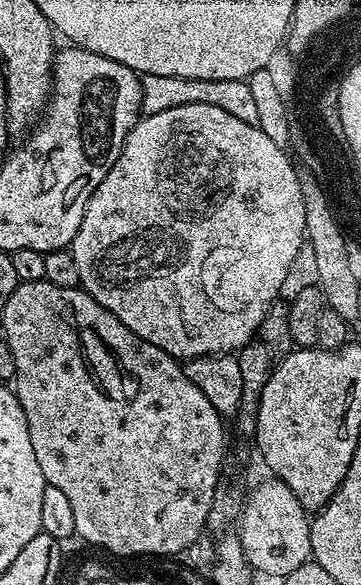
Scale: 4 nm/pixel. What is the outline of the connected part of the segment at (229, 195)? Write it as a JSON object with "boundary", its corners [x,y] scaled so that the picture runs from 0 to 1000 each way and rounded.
{"boundary":[[[518,176],[512,183],[432,190],[432,197],[385,198],[332,258],[332,272],[321,272],[310,292],[299,292],[277,320],[266,320],[244,340],[222,395],[211,395],[205,403],[199,431],[211,458],[222,463],[224,492],[235,494],[247,508],[266,511],[277,525],[310,532],[310,538],[321,538],[321,545],[332,545],[355,566],[388,573],[388,579],[443,593],[443,600],[465,607],[524,614],[587,610],[607,603],[645,605],[690,586],[709,559],[720,559],[720,545],[731,545],[759,516],[773,513],[787,470],[798,470],[798,456],[809,443],[820,443],[820,429],[831,429],[842,417],[848,362],[842,333],[831,333],[825,297],[806,263],[784,250],[742,238],[715,212],[673,210],[609,183],[587,183],[576,176]]]}

